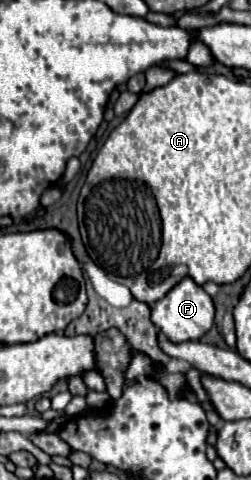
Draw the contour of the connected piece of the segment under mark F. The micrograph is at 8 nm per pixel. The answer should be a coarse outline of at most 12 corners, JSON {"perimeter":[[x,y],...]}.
{"perimeter":[[184,277],[152,307],[172,341],[198,341],[214,323],[210,295]]}

